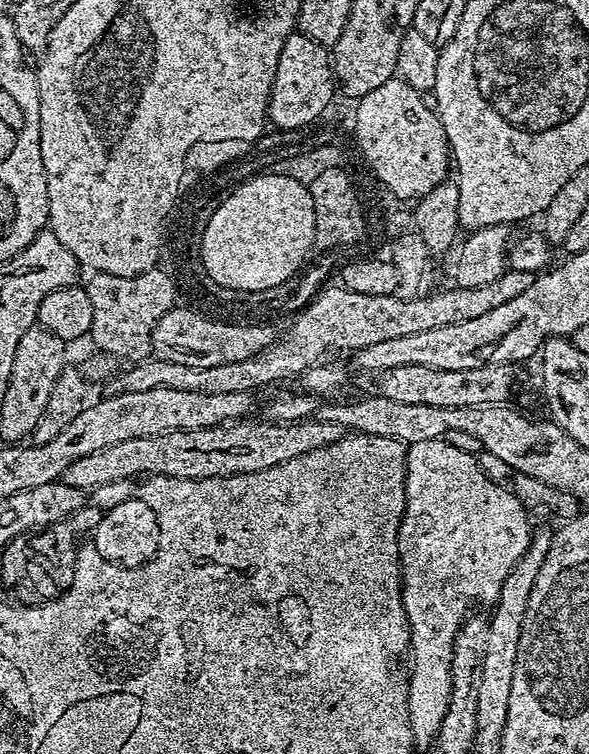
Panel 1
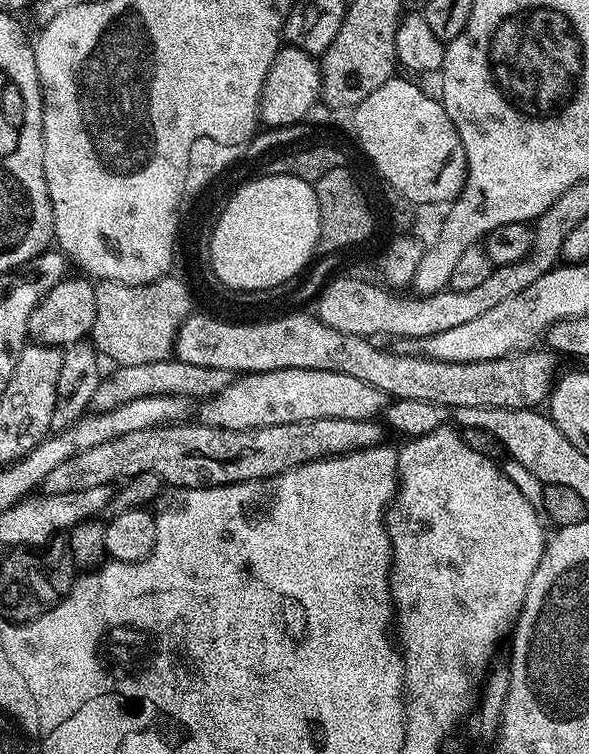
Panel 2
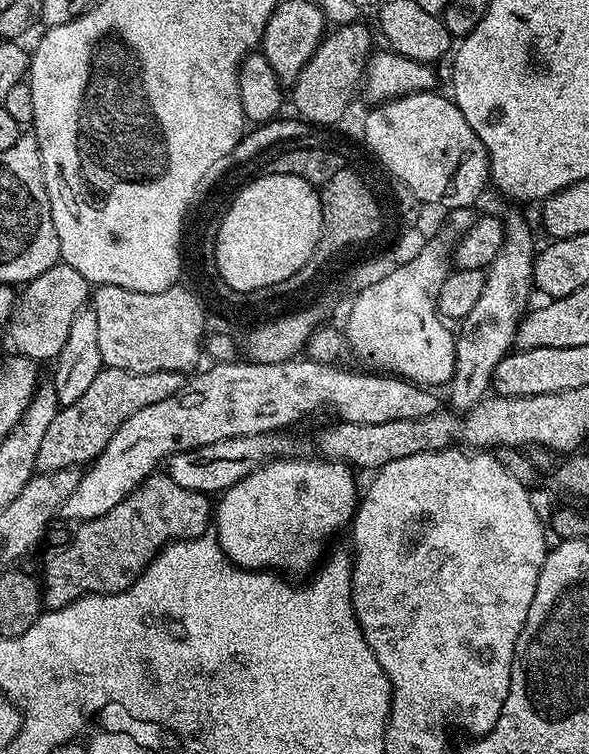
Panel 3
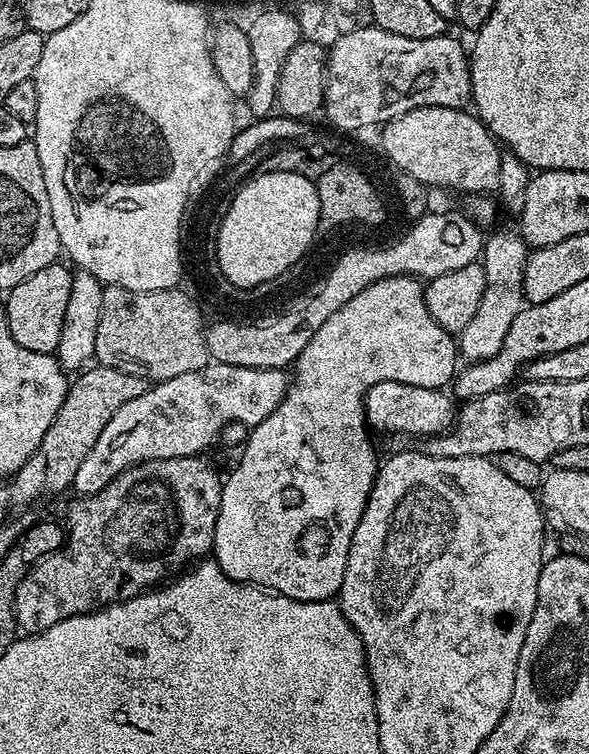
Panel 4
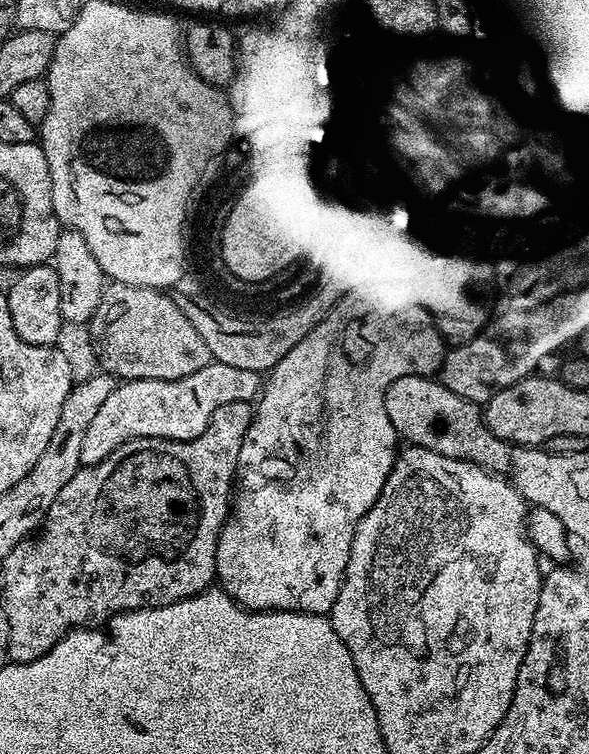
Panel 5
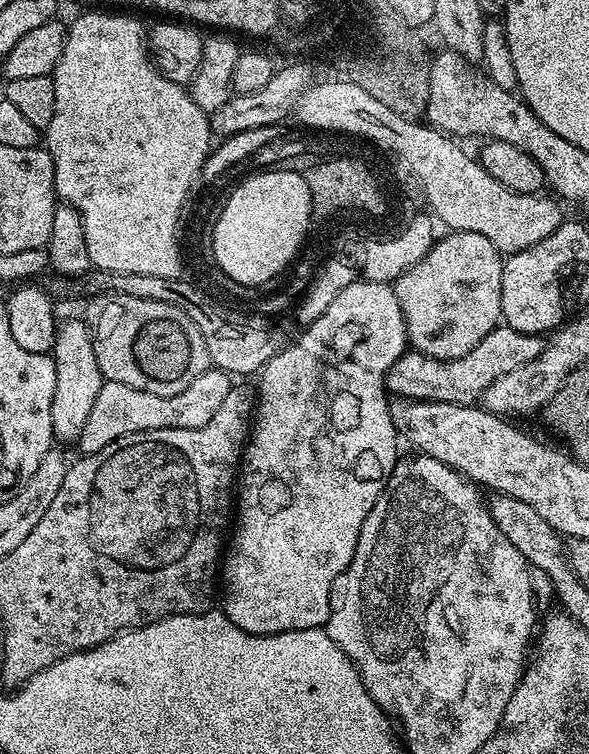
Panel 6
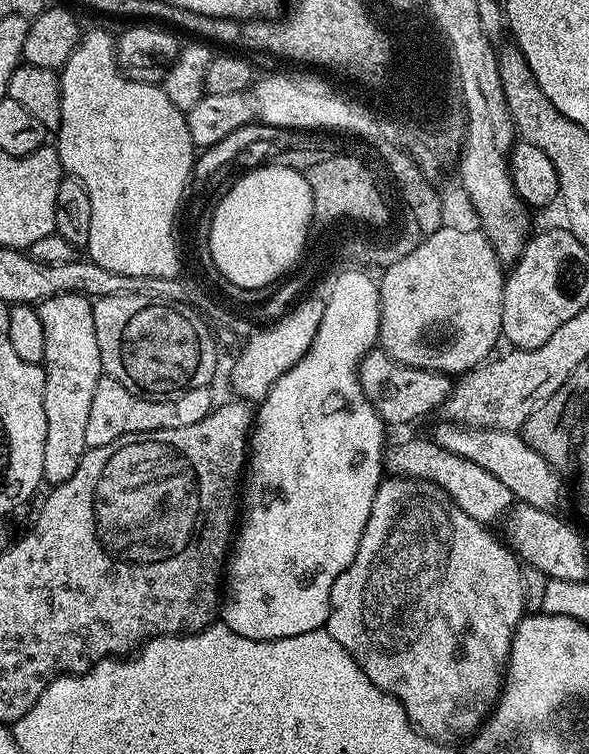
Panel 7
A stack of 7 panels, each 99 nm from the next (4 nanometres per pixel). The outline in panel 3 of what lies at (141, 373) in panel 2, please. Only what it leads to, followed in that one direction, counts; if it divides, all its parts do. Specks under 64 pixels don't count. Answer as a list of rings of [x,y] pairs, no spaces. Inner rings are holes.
[[[101,368],[98,378],[94,378],[86,394],[82,394],[78,402],[63,405],[57,411],[54,422],[46,426],[42,446],[38,446],[36,472],[57,472],[91,464],[98,454],[102,454],[106,442],[114,438],[114,430],[118,430],[118,426],[122,426],[130,414],[142,410],[142,406],[154,406],[154,402],[163,402],[165,398],[170,398],[170,394],[178,394],[185,379],[185,373],[170,370],[134,374],[117,368]]]

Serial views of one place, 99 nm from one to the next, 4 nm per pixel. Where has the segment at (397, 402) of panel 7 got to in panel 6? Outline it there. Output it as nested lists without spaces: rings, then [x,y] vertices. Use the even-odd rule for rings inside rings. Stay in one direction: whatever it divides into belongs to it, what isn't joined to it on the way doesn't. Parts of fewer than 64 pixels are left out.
[[[498,326],[470,354],[462,358],[439,360],[423,356],[415,350],[405,351],[404,355],[394,362],[386,377],[386,388],[393,397],[405,400],[429,400],[430,402],[450,402],[451,404],[475,405],[483,397],[486,386],[526,362],[534,362],[542,354],[545,341],[540,336],[522,334],[507,326]]]

